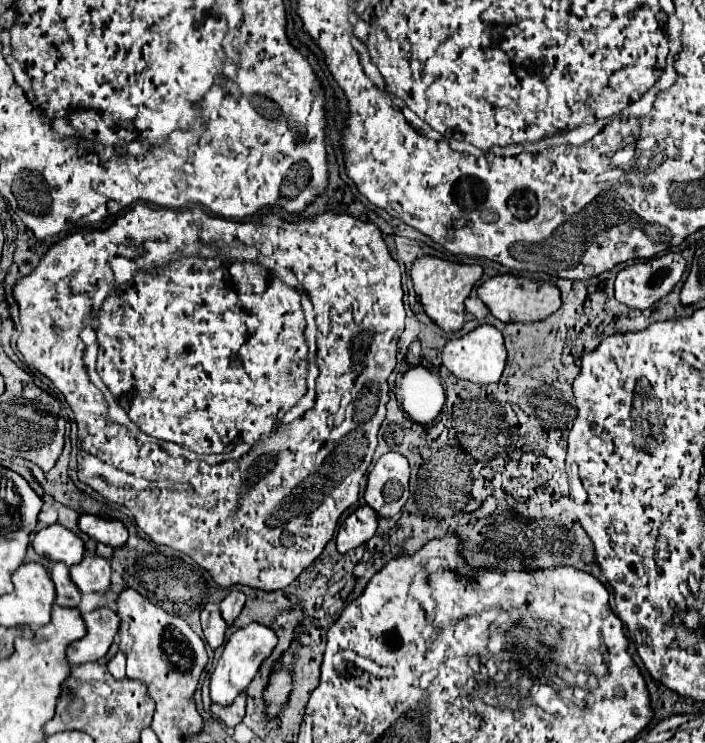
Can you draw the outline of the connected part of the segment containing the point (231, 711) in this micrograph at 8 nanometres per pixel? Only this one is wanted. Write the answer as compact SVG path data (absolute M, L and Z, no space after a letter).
M242 692L230 706L220 706L220 704L212 704L210 706L210 712L222 720L226 726L236 726L242 722L244 718L244 708L246 708L246 694Z

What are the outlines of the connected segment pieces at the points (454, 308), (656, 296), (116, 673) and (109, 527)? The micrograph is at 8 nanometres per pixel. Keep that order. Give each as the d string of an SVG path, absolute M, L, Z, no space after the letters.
M422 256L412 264L410 276L414 282L414 290L418 294L418 300L422 302L422 308L432 318L432 322L438 324L448 334L462 330L464 300L470 296L474 284L482 278L482 268L478 264L454 264L436 256Z
M668 252L660 258L650 258L644 262L636 262L632 266L626 266L624 270L620 270L616 274L616 282L614 282L614 296L620 304L634 308L634 310L646 310L650 308L654 302L658 302L660 298L664 298L682 278L686 270L686 262L680 254Z
M116 654L110 662L108 662L108 670L110 670L110 674L118 680L118 678L126 678L126 658L124 658L124 654Z
M82 514L80 522L78 522L80 530L86 532L92 540L102 542L110 548L122 548L128 540L128 530L122 522L116 520L106 520L100 516L90 516L90 514Z

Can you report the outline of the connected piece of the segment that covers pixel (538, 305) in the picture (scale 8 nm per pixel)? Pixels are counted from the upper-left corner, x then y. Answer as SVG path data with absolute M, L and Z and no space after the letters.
M502 274L486 280L478 288L478 298L488 306L490 314L500 322L538 322L548 318L560 308L560 290L550 282L532 282L522 276Z

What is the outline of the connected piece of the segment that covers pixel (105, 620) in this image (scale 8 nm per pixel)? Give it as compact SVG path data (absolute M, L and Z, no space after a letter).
M100 608L88 614L82 614L86 622L86 636L82 640L76 640L68 648L68 660L72 664L86 664L86 662L98 662L102 660L110 646L114 636L120 628L120 618L110 608Z

